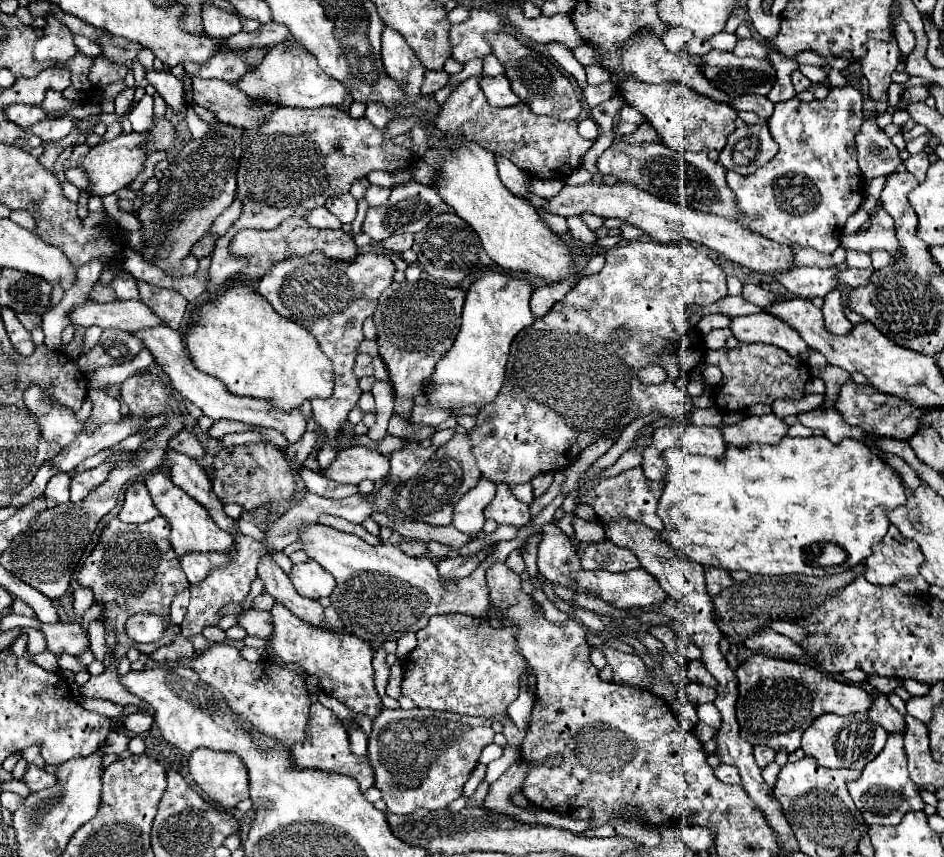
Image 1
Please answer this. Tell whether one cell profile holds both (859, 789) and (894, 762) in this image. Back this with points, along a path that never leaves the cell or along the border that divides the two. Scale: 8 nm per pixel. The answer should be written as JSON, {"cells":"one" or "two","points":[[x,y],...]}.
{"cells":"one","points":[[875,780]]}

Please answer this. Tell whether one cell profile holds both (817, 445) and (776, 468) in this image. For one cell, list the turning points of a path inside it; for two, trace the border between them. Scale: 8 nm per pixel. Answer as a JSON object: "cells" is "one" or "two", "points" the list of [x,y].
{"cells":"one","points":[[796,462]]}

